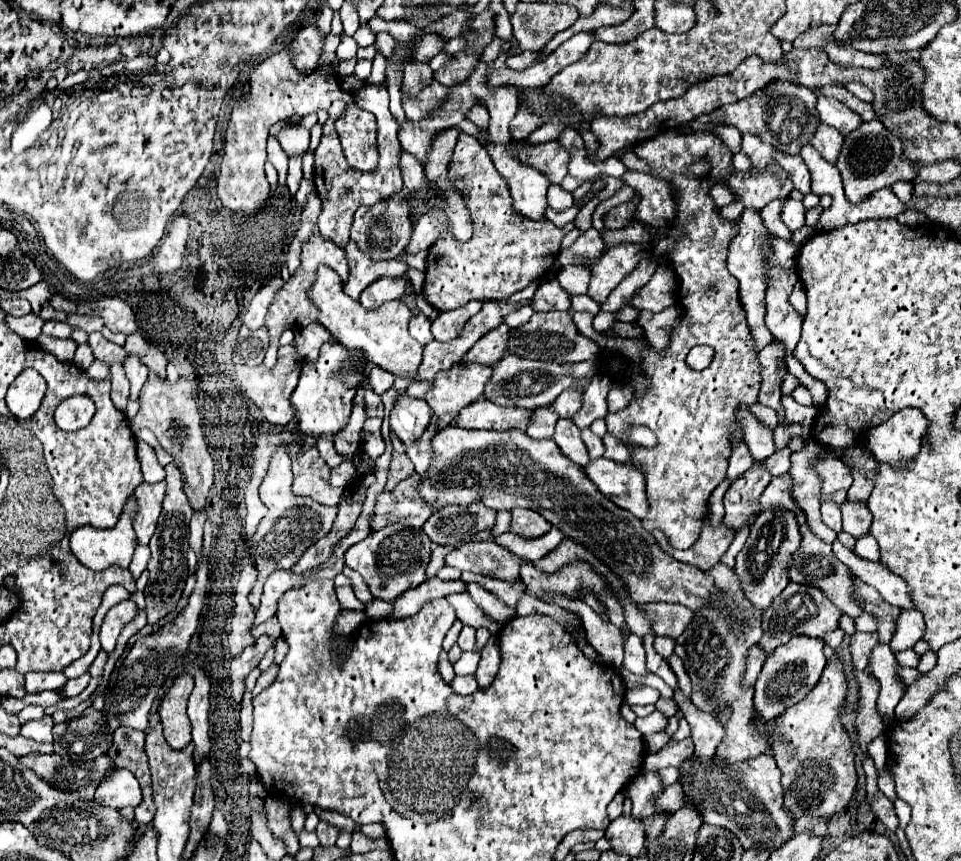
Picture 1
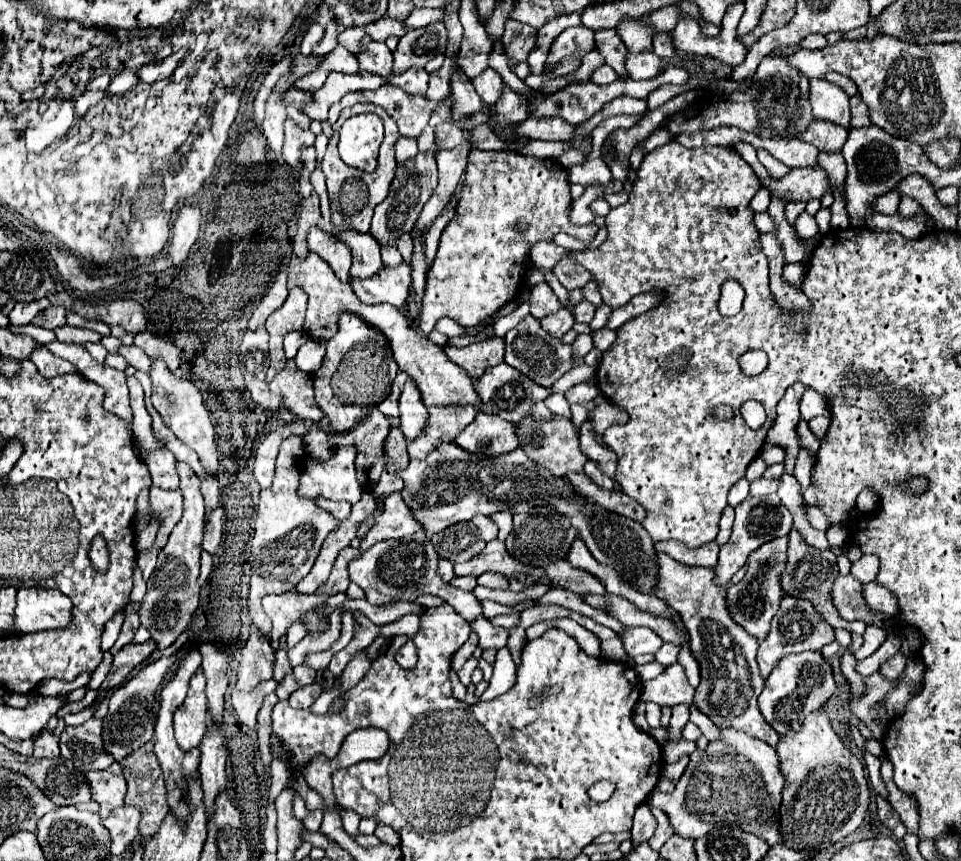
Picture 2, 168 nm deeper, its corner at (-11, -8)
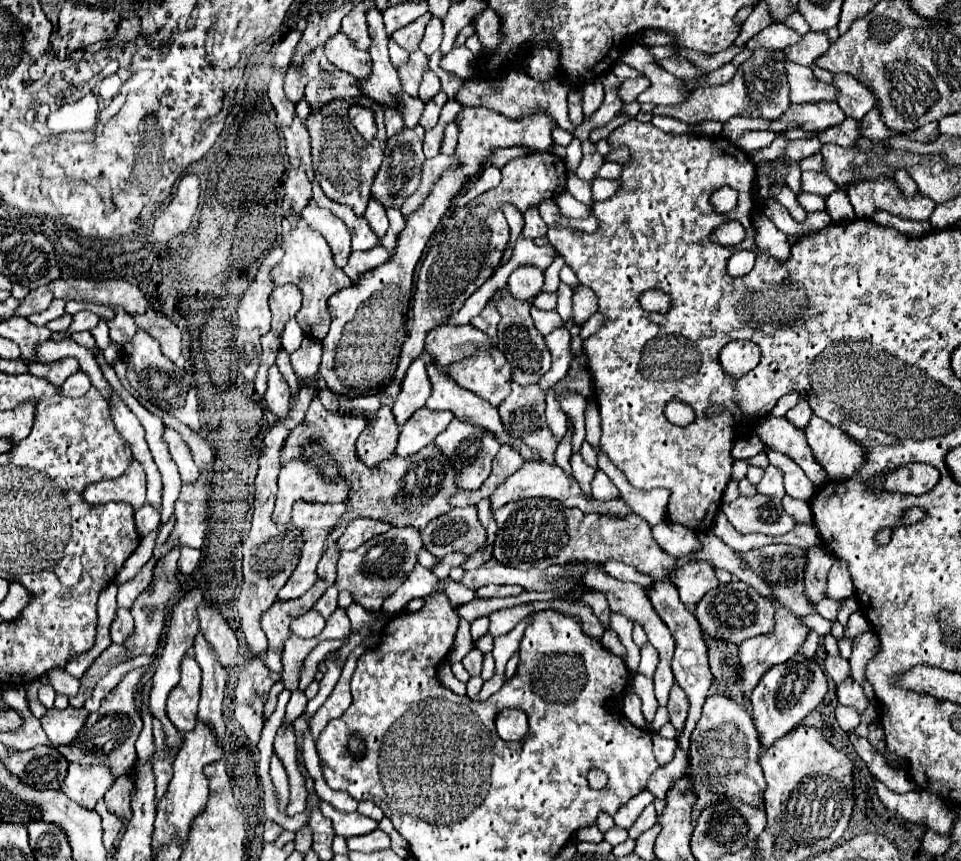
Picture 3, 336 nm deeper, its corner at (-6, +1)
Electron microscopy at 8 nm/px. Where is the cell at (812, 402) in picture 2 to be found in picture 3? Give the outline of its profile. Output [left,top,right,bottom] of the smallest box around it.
[785,398,813,428]

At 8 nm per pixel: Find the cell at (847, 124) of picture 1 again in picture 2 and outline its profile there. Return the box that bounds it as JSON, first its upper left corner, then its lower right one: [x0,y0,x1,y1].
[810,79,850,129]

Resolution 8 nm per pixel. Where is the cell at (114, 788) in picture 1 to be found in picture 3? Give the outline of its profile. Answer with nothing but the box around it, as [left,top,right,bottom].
[61,764,117,808]

